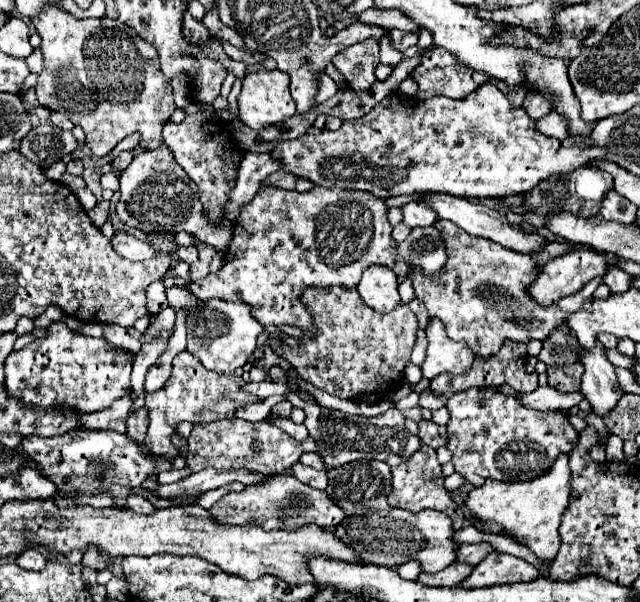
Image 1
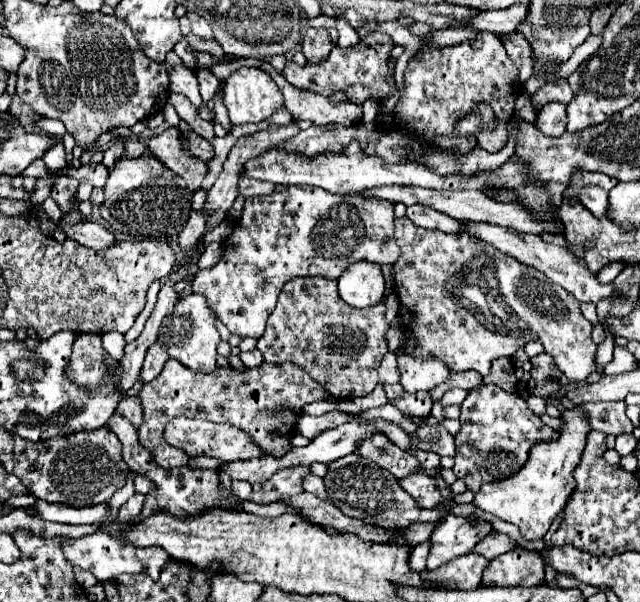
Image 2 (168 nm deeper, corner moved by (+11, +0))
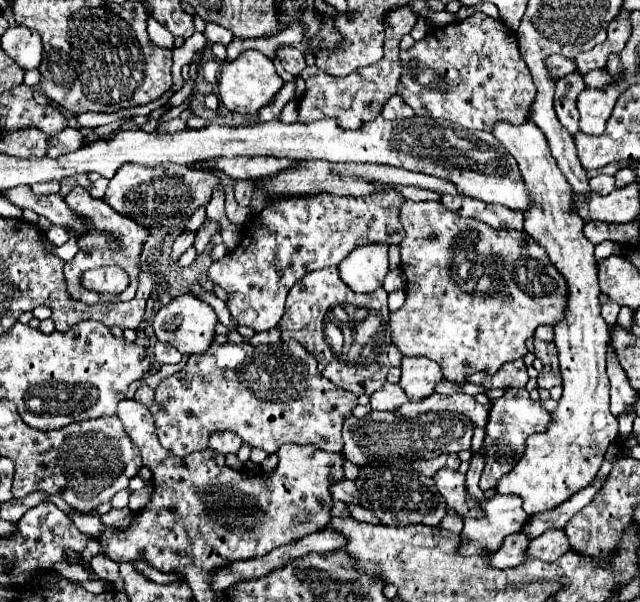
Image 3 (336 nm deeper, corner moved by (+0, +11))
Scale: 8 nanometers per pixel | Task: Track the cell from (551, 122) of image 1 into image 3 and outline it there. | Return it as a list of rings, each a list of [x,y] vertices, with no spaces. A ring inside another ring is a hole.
[[[571,73],[571,77],[563,77],[563,81],[557,81],[555,85],[555,111],[571,137],[579,133],[579,111],[575,107],[575,99],[583,89],[585,83],[579,73]]]

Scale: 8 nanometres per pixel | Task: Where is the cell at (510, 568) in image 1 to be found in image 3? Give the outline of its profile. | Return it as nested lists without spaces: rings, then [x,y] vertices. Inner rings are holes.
[[[549,529],[541,537],[535,537],[527,549],[527,559],[543,559],[557,561],[571,549],[569,539],[563,529]]]

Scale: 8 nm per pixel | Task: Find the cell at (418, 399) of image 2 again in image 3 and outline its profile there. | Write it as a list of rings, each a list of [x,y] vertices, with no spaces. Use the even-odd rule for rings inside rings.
[[[385,383],[379,391],[375,391],[369,397],[369,405],[377,411],[393,411],[403,403],[407,403],[407,397],[403,397],[403,391],[399,389],[399,385],[393,385],[393,383]]]

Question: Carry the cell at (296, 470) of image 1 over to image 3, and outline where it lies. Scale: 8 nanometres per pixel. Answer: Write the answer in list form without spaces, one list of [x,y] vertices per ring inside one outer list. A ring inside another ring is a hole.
[[[349,479],[337,481],[337,483],[331,487],[331,493],[333,493],[333,497],[335,497],[337,501],[359,505],[359,491],[355,489],[355,483],[349,481]]]

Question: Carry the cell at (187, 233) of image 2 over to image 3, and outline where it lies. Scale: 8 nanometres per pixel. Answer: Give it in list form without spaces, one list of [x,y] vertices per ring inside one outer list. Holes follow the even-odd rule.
[[[183,233],[183,235],[179,235],[175,239],[173,247],[171,247],[171,261],[177,261],[193,245],[193,241],[195,241],[195,233]]]

